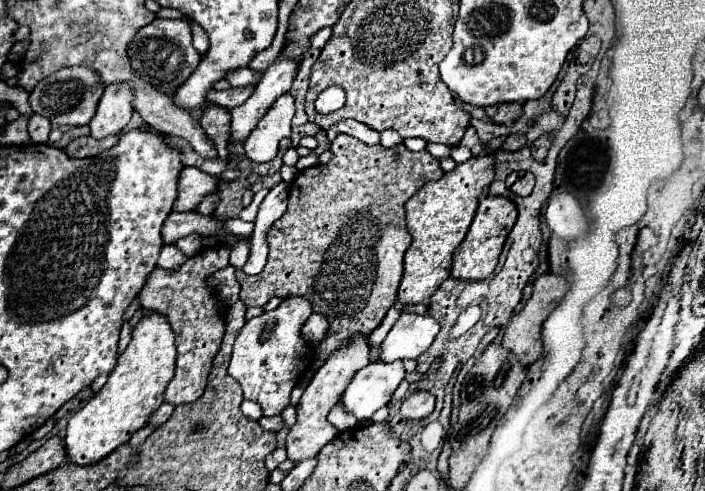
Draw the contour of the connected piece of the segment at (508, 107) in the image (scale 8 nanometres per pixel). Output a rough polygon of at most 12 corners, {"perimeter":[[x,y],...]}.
{"perimeter":[[520,102],[488,106],[486,114],[498,124],[522,116]]}

